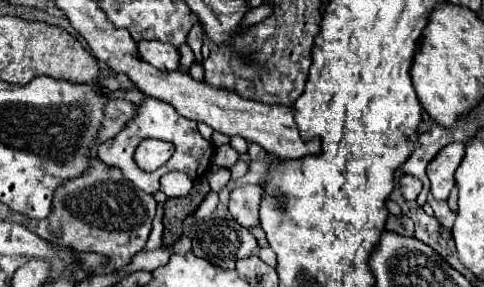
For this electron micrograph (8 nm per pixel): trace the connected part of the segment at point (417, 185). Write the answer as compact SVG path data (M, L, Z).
M404 175L400 179L400 189L402 189L402 195L406 201L416 201L416 197L422 191L422 183L420 183L420 179L416 179L412 175Z

